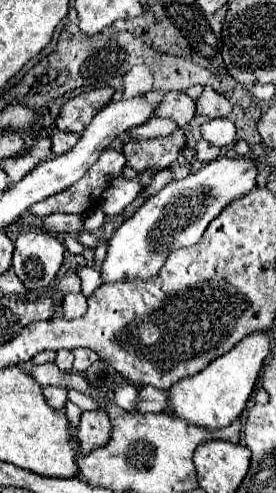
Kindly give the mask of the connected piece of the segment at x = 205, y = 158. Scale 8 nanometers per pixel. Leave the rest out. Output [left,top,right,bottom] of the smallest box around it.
[196,138,220,164]

